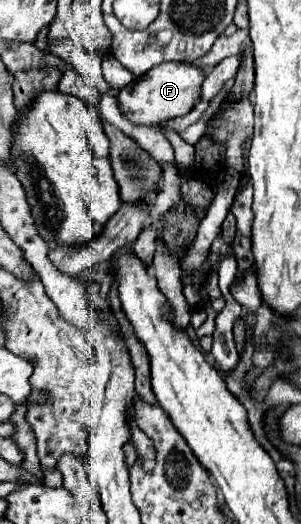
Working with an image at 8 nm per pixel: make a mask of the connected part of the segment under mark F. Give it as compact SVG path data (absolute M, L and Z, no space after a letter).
M159 64L137 82L121 88L119 106L127 120L135 124L163 124L165 120L185 116L185 112L193 110L197 104L197 96L201 96L201 84L205 80L205 72L197 70L193 64Z

